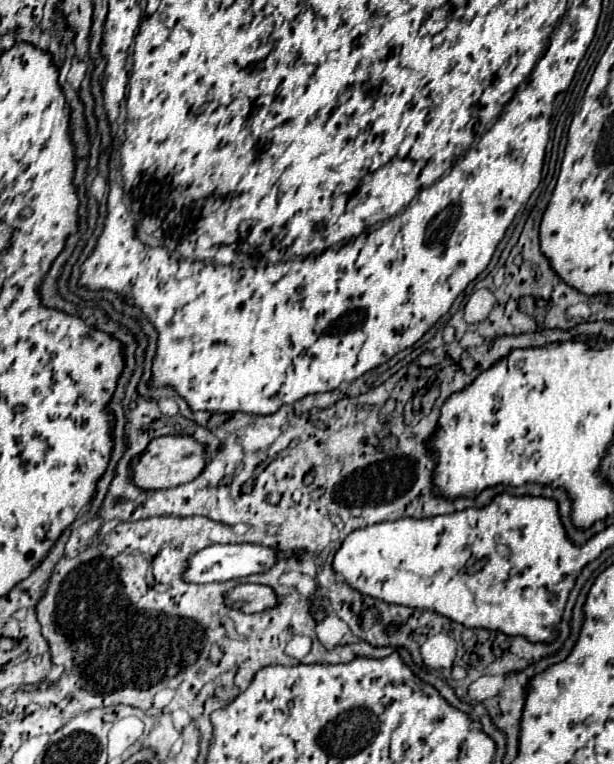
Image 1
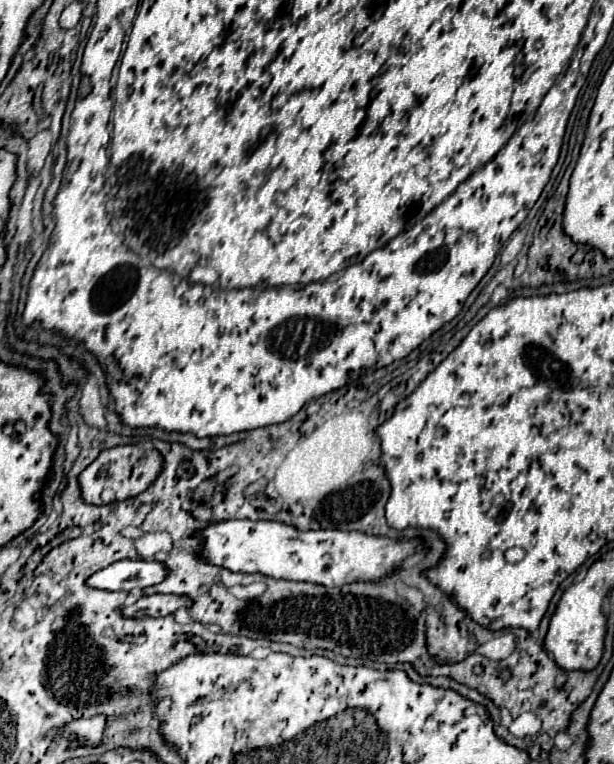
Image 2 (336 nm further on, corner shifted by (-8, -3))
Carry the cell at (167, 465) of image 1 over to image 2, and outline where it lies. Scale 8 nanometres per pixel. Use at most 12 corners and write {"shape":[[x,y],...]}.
{"shape":[[137,445],[105,449],[79,473],[85,503],[135,497],[163,459]]}

